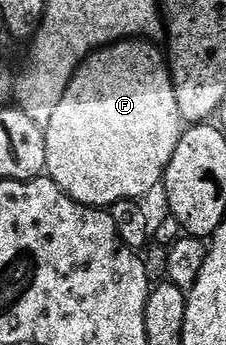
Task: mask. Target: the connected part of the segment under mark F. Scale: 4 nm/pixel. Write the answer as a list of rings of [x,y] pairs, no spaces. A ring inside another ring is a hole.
[[[134,38],[131,40],[119,40],[115,44],[107,44],[104,48],[98,48],[96,52],[90,52],[89,57],[77,67],[77,73],[71,78],[63,98],[59,98],[59,106],[56,107],[54,116],[45,128],[45,145],[47,146],[48,179],[54,180],[72,200],[79,204],[88,204],[102,210],[120,203],[121,201],[140,201],[140,196],[145,196],[153,187],[160,185],[165,178],[165,171],[169,165],[171,150],[179,146],[179,138],[183,131],[183,121],[179,114],[179,102],[175,102],[175,86],[169,75],[169,61],[166,53],[161,52],[156,43]]]

